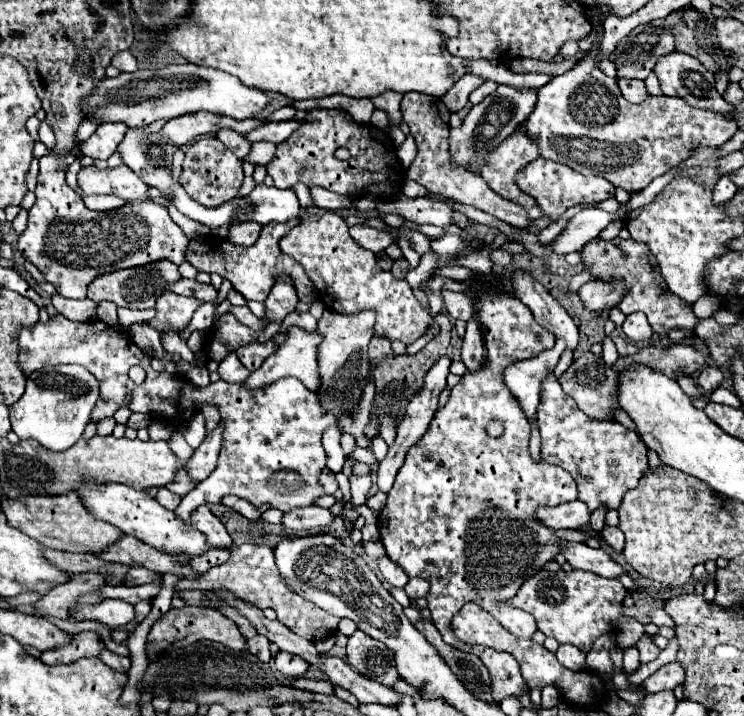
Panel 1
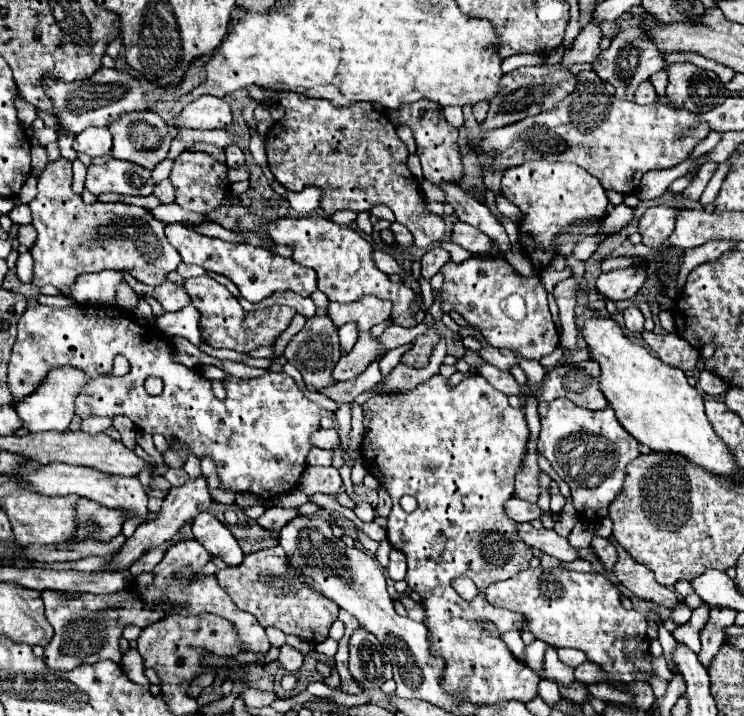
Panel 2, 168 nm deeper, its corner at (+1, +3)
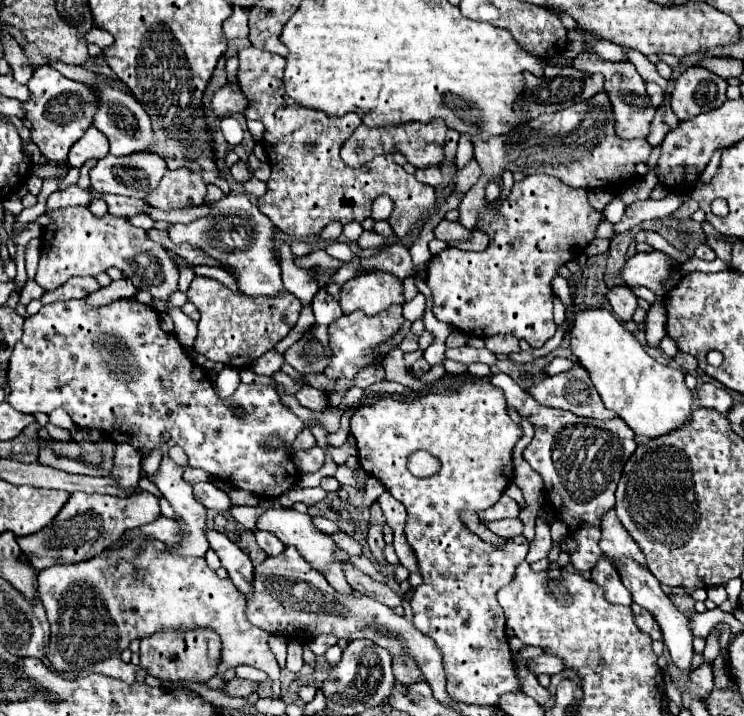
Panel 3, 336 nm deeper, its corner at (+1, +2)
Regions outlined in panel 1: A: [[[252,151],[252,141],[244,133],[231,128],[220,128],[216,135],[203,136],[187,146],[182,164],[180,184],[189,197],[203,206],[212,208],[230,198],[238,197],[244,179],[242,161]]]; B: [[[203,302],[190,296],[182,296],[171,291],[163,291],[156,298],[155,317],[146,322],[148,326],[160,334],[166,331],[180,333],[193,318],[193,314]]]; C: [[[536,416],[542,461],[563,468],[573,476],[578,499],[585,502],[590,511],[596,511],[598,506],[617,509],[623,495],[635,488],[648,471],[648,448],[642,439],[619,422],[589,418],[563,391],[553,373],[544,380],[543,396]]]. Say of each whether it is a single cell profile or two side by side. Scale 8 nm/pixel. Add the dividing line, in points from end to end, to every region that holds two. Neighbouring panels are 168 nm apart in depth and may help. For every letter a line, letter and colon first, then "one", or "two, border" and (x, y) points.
A: two, border (216, 134), (216, 137), (242, 160)
B: one
C: one

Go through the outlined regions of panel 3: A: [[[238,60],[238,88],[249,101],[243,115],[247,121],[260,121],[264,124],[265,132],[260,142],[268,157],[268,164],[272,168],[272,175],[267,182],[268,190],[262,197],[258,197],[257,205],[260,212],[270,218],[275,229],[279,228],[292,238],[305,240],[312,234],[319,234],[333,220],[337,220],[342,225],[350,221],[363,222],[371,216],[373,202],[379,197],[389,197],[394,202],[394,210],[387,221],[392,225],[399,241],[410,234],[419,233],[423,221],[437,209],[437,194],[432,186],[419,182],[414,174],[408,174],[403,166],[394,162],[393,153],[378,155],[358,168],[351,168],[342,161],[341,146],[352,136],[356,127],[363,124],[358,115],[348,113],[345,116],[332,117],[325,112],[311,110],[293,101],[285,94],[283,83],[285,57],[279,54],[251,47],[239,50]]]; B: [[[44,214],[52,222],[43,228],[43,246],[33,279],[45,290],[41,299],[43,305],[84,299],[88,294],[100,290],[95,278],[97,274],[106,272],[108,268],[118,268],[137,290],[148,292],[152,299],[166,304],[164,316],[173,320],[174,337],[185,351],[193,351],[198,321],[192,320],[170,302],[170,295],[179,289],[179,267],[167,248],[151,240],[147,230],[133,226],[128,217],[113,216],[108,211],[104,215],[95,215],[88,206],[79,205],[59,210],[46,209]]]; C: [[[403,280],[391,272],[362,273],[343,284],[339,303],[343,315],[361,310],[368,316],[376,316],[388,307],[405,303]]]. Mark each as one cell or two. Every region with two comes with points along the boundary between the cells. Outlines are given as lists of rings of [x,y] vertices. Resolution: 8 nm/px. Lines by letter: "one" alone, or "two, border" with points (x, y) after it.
A: one
B: two, border (94, 277), (89, 275), (72, 276), (54, 289), (45, 291)
C: one

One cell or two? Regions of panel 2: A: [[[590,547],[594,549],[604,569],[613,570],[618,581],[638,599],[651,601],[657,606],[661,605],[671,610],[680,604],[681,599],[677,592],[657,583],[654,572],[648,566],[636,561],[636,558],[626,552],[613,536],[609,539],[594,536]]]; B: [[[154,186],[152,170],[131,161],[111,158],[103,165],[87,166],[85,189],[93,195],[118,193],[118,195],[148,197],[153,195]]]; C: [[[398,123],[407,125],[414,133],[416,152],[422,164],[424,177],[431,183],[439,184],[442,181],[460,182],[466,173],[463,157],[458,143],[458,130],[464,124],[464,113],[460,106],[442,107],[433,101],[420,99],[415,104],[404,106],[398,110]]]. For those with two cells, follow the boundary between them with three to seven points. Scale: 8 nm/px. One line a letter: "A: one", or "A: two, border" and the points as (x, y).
A: two, border (609, 539), (616, 554), (613, 569)
B: one
C: two, border (443, 108), (444, 117), (458, 129)

